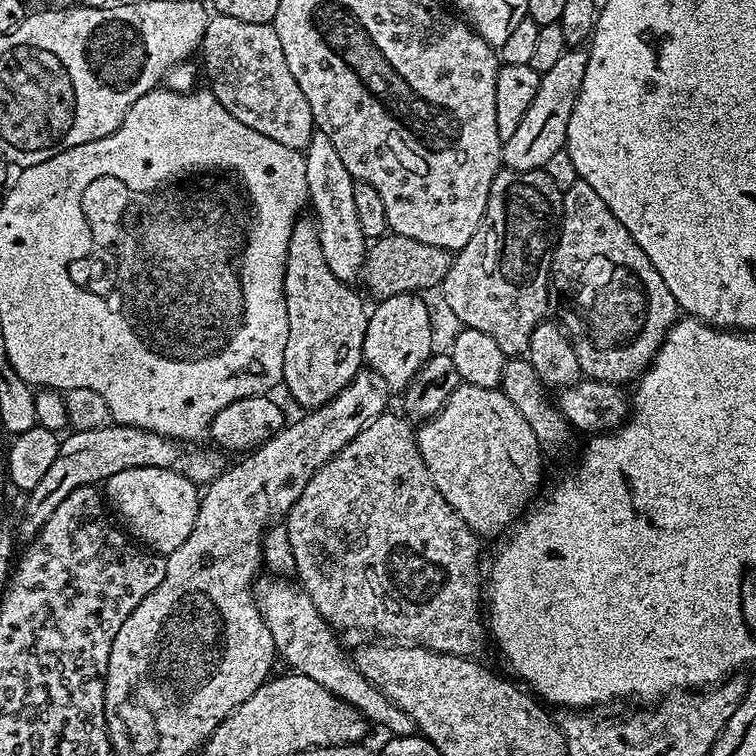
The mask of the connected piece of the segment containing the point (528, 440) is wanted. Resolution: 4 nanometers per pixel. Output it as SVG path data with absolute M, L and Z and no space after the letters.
M461 382L458 390L450 394L446 406L442 406L439 414L431 420L423 421L416 428L416 440L422 462L426 462L430 478L434 478L434 486L442 490L442 498L446 498L446 502L454 506L456 513L480 538L499 537L507 533L533 503L532 492L538 491L544 480L546 456L540 451L538 438L534 438L534 430L530 430L526 418L518 414L514 402L510 402L510 398L506 398L506 394L499 388L470 386Z

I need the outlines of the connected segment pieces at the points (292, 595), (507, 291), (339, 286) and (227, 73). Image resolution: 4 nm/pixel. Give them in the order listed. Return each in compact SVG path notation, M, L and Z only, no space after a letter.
M266 576L259 579L254 586L256 604L259 612L270 630L270 638L274 638L279 659L289 664L293 673L314 678L318 686L326 686L330 694L342 698L350 706L354 706L368 719L369 725L385 728L392 736L417 735L416 723L406 710L394 706L386 694L382 694L366 677L358 671L355 663L340 649L336 641L337 633L332 625L327 624L318 614L317 607L301 587L292 586L292 582Z
M497 172L490 186L486 210L474 238L455 253L449 273L442 285L447 305L457 314L463 327L482 330L490 334L505 357L520 358L530 346L530 334L550 312L550 269L552 250L560 227L560 216L564 212L564 194L561 188L550 182L548 173Z
M297 219L292 228L284 275L284 301L290 330L286 338L282 384L288 387L289 394L301 404L301 409L311 410L333 400L362 371L364 339L370 312L367 307L364 309L364 300L352 289L351 283L334 278L330 266L326 266L326 258L322 258L322 242L318 238L315 219L304 219Z
M213 15L206 26L203 52L202 72L208 75L207 87L215 94L216 102L224 107L225 112L234 114L234 118L250 126L250 130L258 130L258 134L266 134L266 138L274 138L274 142L282 142L282 146L307 149L317 126L310 102L306 102L306 94L302 94L298 82L294 82L294 74L290 74L290 66L286 66L286 54L282 54L282 42L278 42L278 34L272 24L242 22L239 18Z

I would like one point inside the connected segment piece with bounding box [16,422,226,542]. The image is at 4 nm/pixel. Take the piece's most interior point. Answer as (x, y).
(88, 458)

